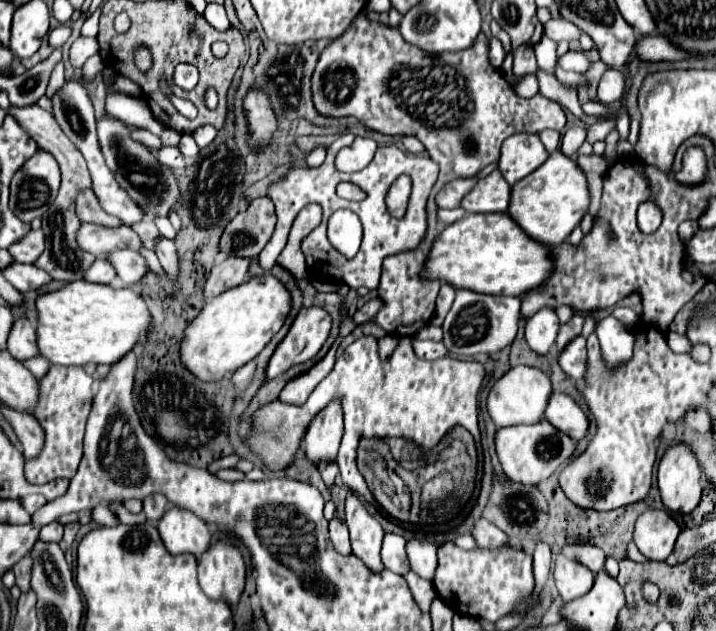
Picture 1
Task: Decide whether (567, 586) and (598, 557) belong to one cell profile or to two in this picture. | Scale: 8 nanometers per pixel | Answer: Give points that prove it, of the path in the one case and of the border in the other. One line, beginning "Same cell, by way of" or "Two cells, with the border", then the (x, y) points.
Two cells, with the border (559, 551), (567, 558), (579, 561), (595, 574)

